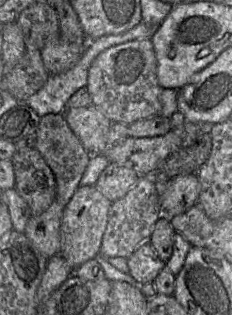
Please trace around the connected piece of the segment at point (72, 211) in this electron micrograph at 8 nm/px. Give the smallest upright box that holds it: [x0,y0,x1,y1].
[60,185,112,272]

